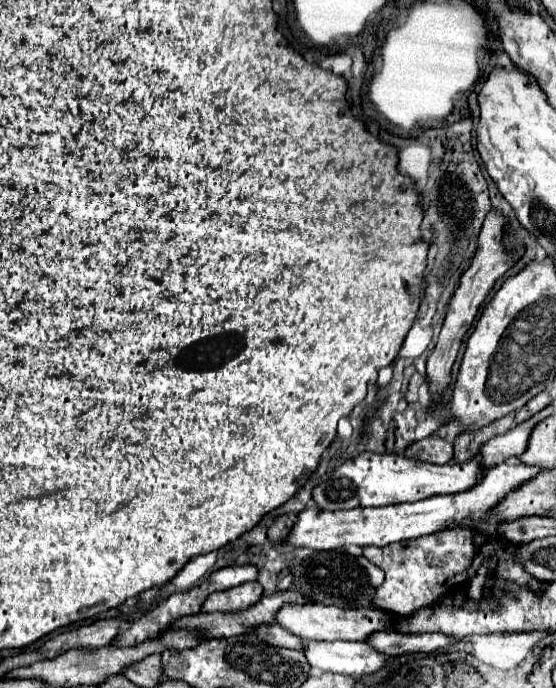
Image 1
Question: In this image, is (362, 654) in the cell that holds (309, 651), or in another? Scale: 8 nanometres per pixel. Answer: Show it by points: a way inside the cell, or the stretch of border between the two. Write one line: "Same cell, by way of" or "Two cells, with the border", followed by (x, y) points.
Same cell, by way of (361, 652)

